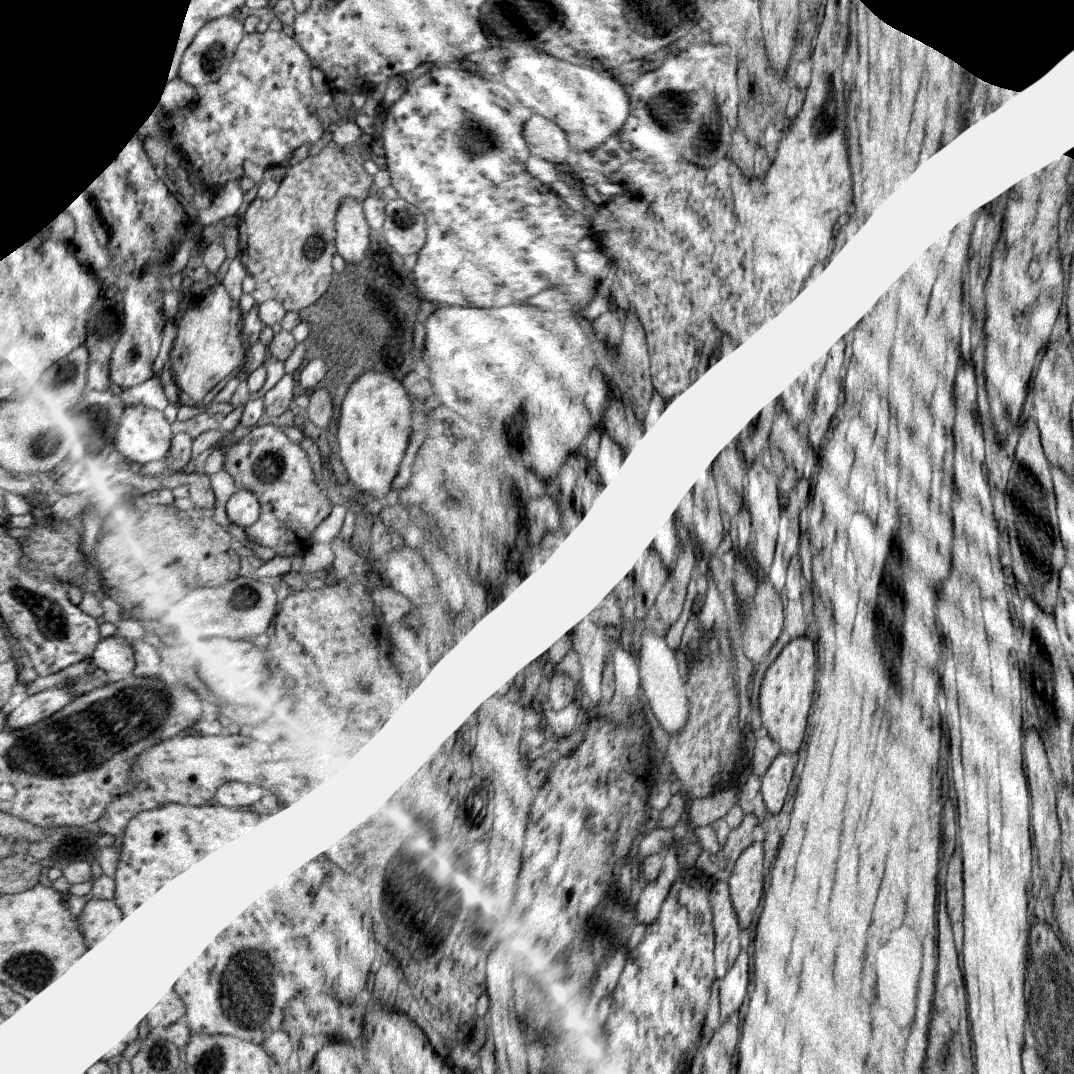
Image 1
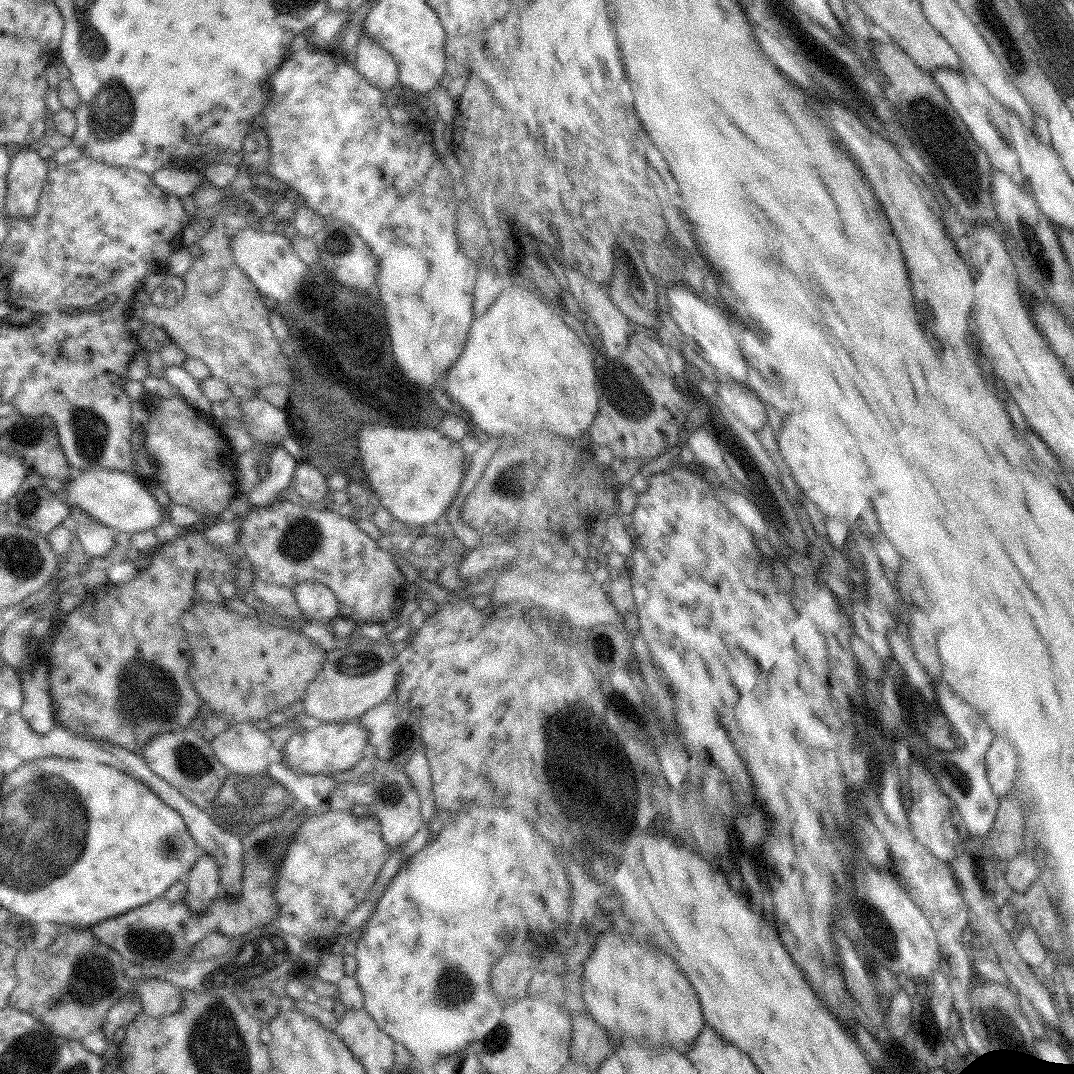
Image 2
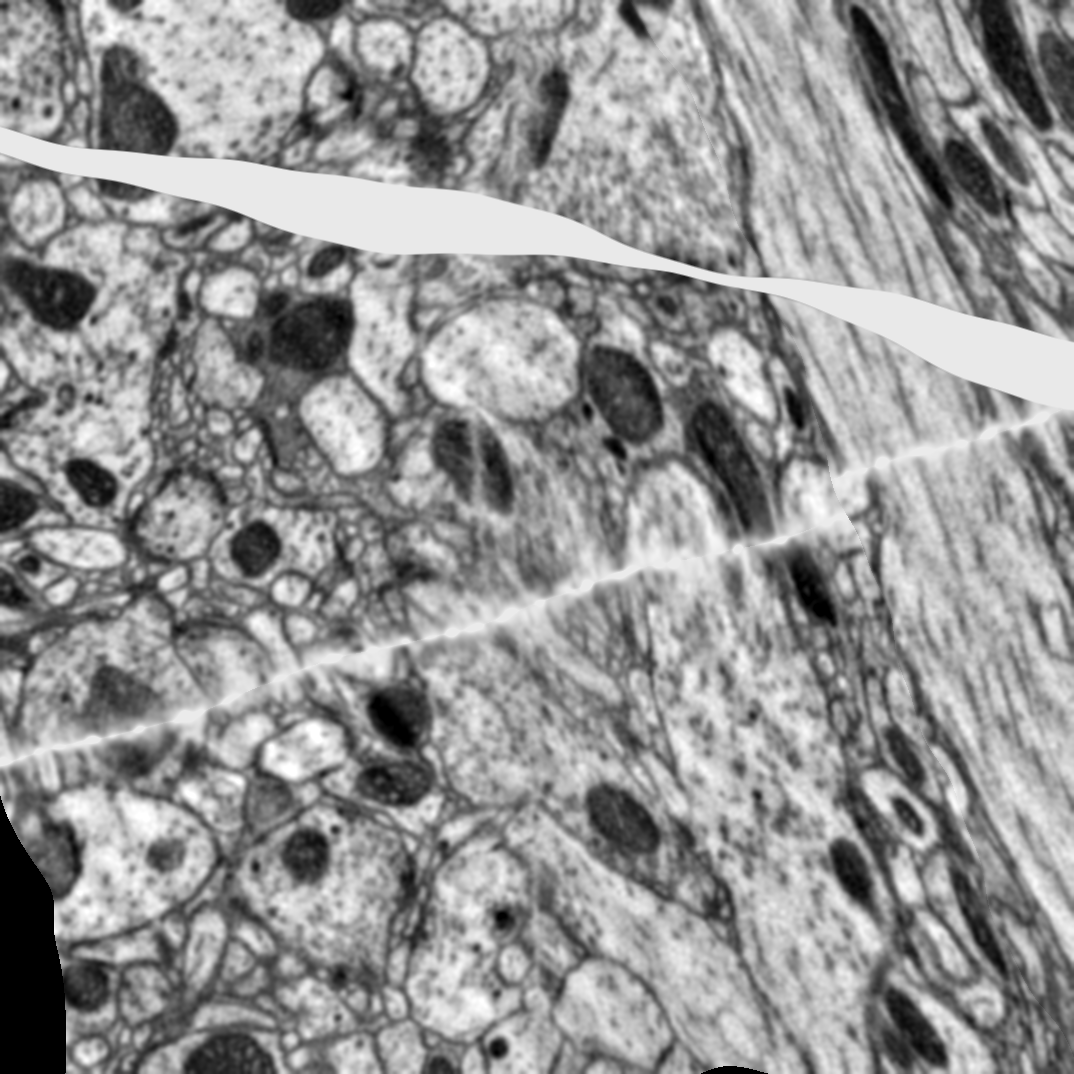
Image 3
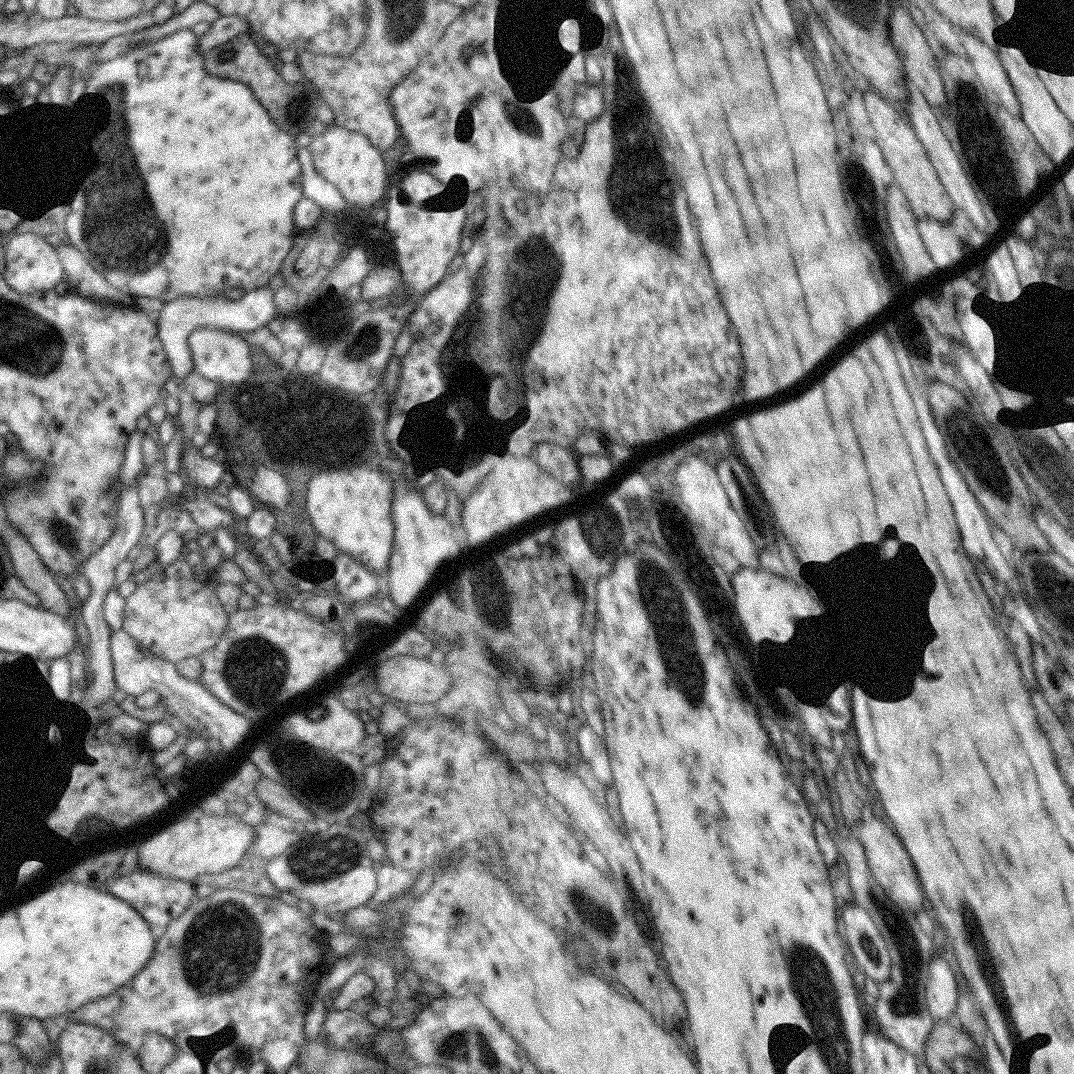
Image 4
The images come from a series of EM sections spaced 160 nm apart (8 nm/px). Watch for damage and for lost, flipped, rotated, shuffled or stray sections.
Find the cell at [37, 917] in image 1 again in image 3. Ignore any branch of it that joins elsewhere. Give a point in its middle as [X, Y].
[353, 1060]

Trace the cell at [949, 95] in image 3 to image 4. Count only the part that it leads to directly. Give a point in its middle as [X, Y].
[916, 172]

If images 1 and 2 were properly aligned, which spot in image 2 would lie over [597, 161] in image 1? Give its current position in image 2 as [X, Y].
[431, 66]

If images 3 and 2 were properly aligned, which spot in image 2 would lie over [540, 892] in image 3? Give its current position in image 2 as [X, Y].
[526, 913]

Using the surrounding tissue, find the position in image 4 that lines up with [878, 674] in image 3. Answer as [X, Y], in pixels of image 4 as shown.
[843, 797]

